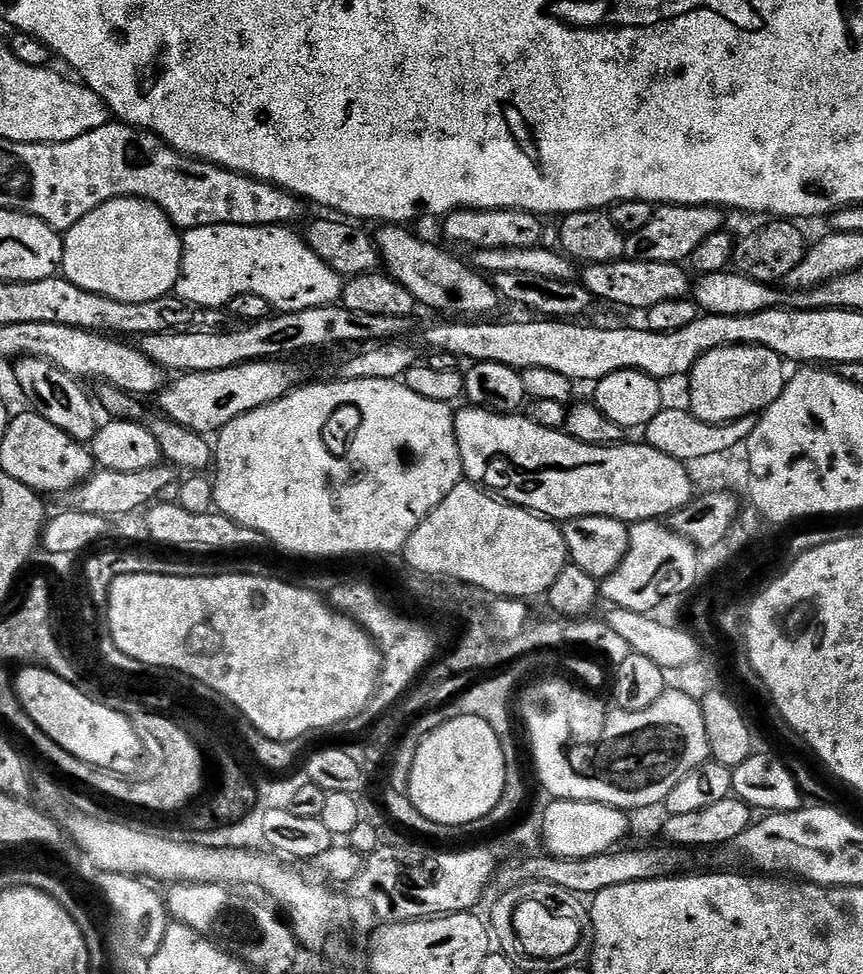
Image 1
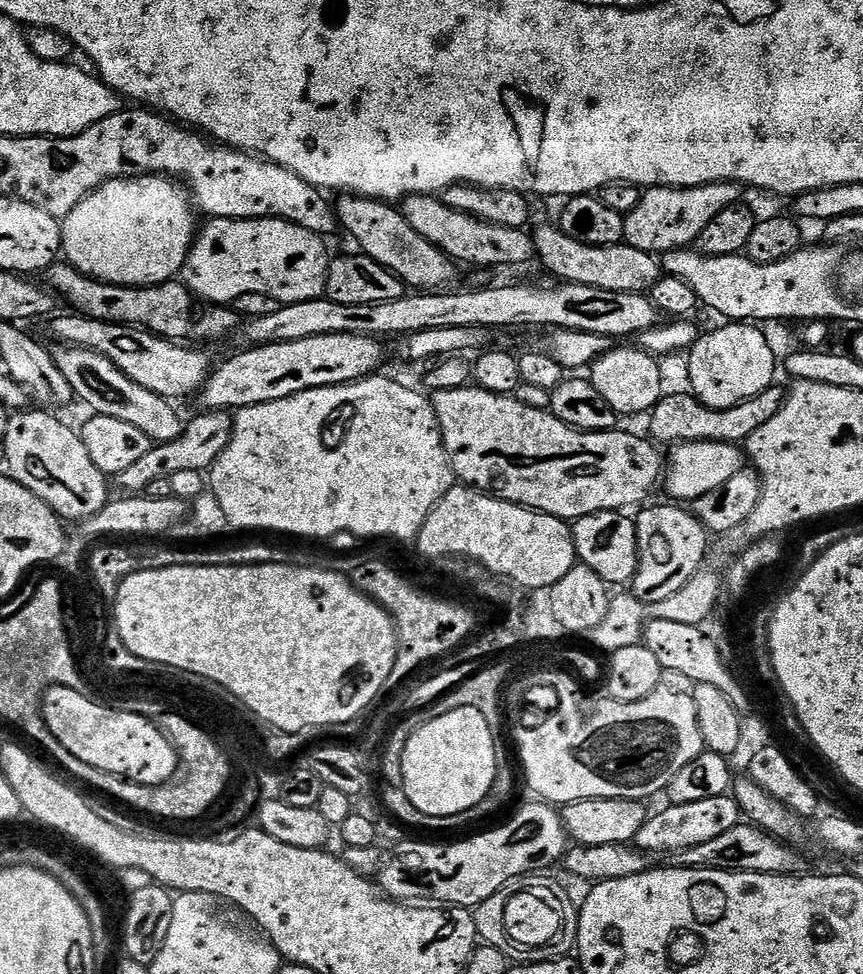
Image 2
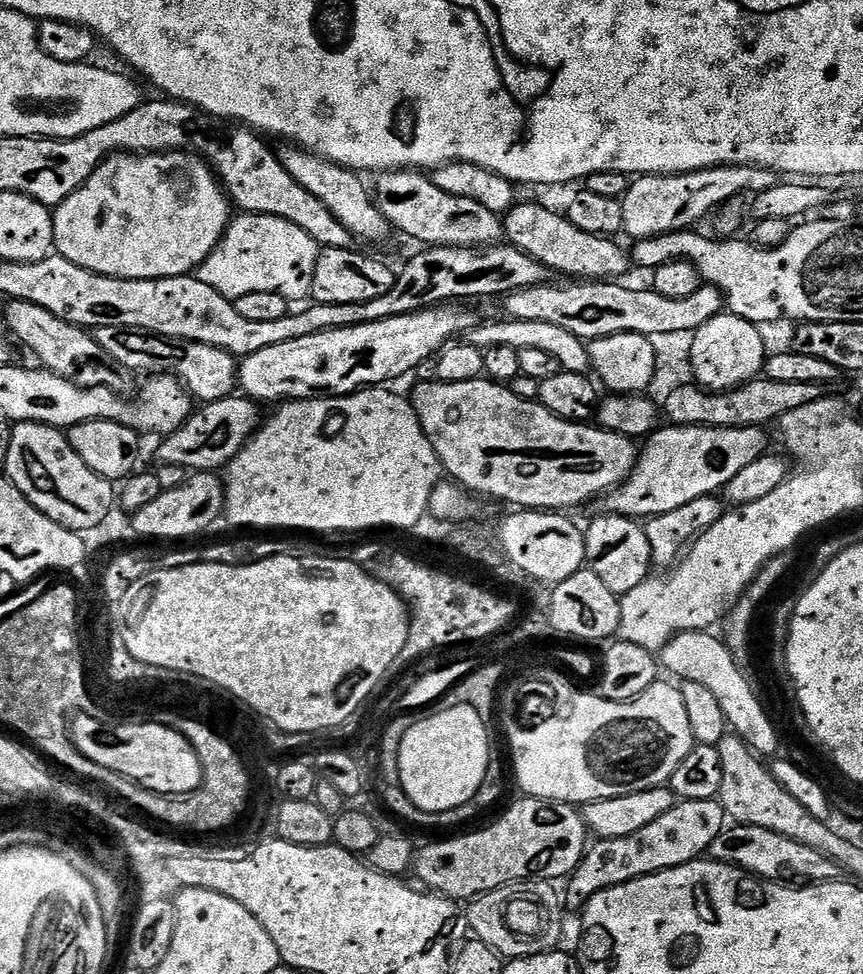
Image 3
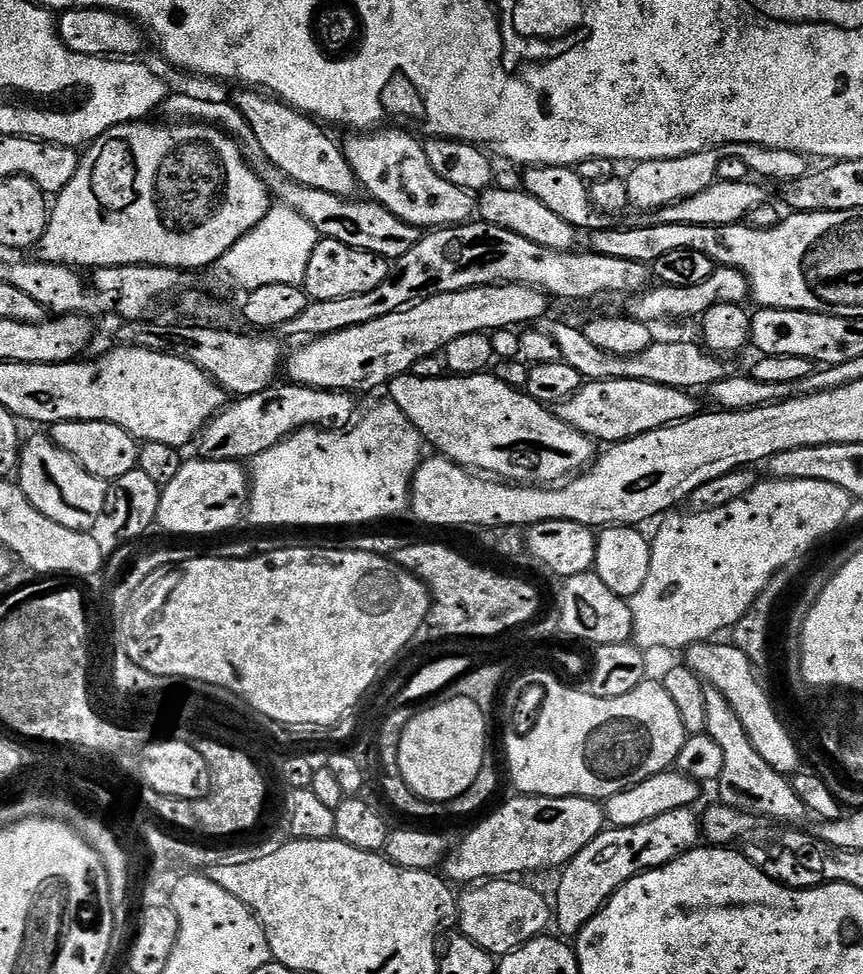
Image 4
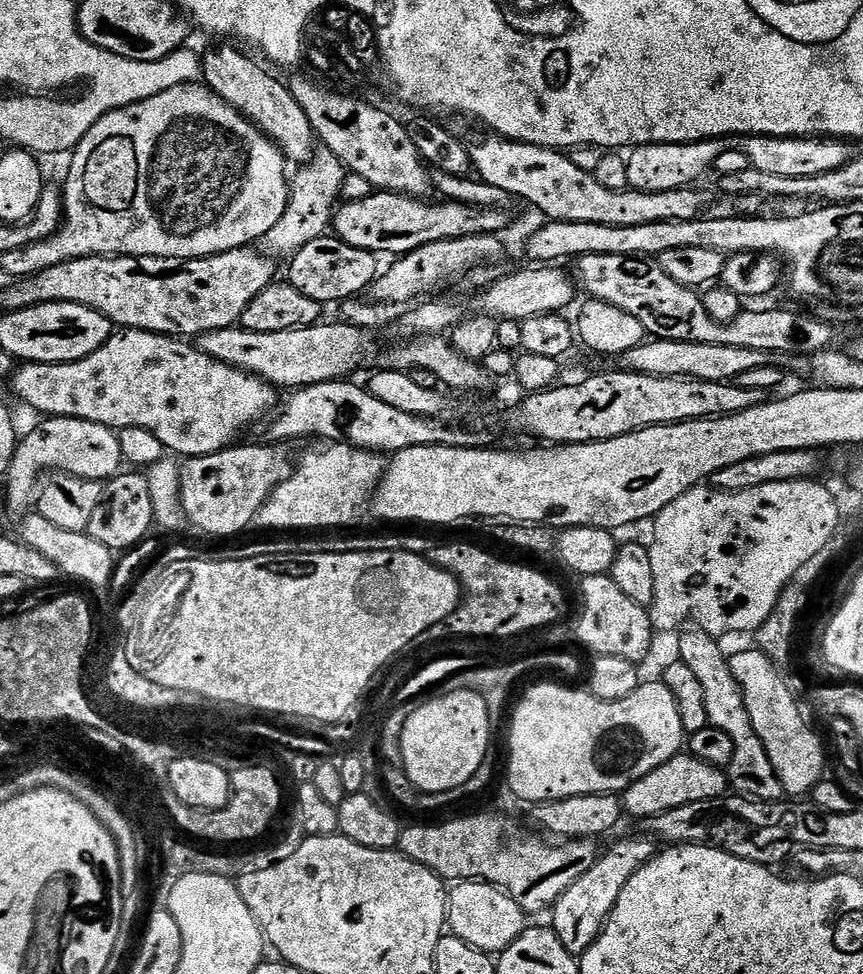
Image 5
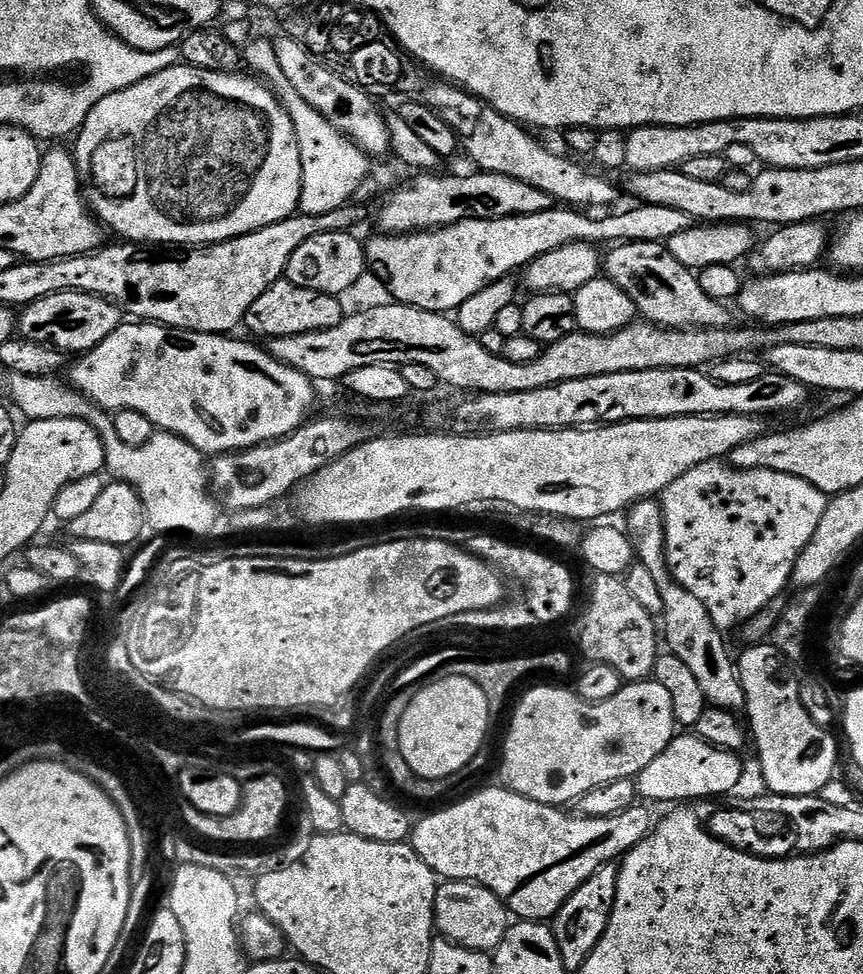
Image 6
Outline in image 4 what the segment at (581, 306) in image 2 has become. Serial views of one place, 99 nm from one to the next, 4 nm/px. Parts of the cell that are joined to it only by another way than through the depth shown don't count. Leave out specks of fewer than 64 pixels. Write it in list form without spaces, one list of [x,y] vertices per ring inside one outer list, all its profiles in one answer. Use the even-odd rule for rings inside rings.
[[[716,266],[713,267],[710,278],[706,278],[706,282],[698,282],[698,286],[666,286],[660,284],[629,295],[627,297],[626,315],[630,320],[637,320],[647,325],[659,320],[692,322],[703,317],[706,310],[710,310],[719,304],[743,305],[744,299],[747,301],[749,296],[748,280],[744,277],[744,273],[737,268]]]

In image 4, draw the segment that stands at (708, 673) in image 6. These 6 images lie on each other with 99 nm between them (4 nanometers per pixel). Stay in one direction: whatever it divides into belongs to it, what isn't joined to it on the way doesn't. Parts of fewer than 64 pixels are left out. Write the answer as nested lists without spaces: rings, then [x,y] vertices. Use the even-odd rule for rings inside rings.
[[[711,686],[706,687],[706,726],[706,735],[714,738],[722,750],[719,803],[768,822],[777,820],[780,824],[788,824],[784,826],[796,826],[799,820],[809,819],[809,810],[802,798],[794,794],[791,779],[785,773],[774,770],[774,766],[770,766],[770,762],[766,762],[766,758],[754,750],[746,734],[746,726],[742,726],[742,718],[734,714],[734,706],[730,706],[722,693]]]

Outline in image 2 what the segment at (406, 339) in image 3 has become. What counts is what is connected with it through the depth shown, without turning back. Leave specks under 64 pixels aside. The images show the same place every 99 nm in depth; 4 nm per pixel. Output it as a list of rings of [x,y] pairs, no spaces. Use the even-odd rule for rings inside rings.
[[[315,336],[306,340],[286,344],[267,344],[251,347],[249,350],[226,361],[220,369],[213,371],[202,389],[203,407],[214,412],[239,410],[255,404],[274,402],[302,394],[315,388],[329,388],[339,384],[353,384],[381,371],[380,363],[384,360],[384,348],[379,339],[370,336]]]

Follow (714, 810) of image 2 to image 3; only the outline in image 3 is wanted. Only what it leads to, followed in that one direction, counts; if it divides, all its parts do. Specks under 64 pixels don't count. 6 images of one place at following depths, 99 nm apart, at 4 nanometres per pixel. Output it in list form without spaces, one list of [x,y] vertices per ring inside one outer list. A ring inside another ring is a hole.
[[[719,799],[680,800],[673,808],[666,810],[662,818],[650,822],[650,826],[642,826],[642,830],[637,830],[635,834],[626,834],[626,838],[597,839],[584,853],[580,865],[572,871],[567,881],[567,903],[580,910],[594,894],[602,890],[701,859],[725,827],[724,807]]]

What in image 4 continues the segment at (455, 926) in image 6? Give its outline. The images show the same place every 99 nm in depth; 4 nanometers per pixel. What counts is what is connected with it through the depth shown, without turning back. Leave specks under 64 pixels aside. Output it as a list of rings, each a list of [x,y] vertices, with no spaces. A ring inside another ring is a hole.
[[[512,878],[480,882],[467,890],[461,891],[458,896],[458,928],[464,931],[461,932],[463,939],[474,942],[494,958],[509,956],[515,948],[522,947],[536,936],[545,935],[554,920],[553,909],[550,907],[549,901],[548,904],[544,901],[542,893],[535,892],[534,889],[527,888],[524,884],[516,883],[520,882]]]

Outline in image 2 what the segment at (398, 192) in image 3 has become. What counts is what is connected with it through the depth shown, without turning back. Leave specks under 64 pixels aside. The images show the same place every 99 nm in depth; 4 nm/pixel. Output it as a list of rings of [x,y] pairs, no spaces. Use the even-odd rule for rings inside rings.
[[[410,196],[403,201],[402,211],[406,222],[426,238],[438,250],[442,250],[448,259],[457,265],[473,264],[476,270],[492,268],[516,268],[519,264],[528,264],[537,259],[536,242],[527,231],[521,228],[502,228],[497,224],[487,224],[473,216],[467,216],[444,204],[443,199],[433,196]]]

